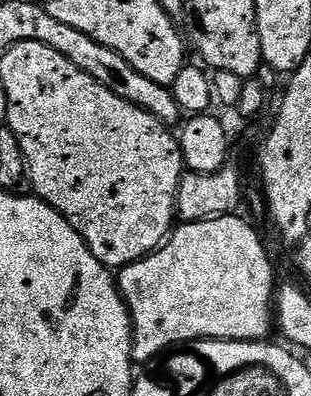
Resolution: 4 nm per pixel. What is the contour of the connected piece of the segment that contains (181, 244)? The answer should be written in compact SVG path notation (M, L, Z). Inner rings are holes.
M237 213L226 214L223 218L209 218L208 220L204 220L203 222L182 222L181 225L177 227L167 237L166 241L162 243L161 246L158 247L154 253L149 254L148 257L143 258L140 262L133 262L132 264L128 264L127 266L121 267L117 271L116 281L118 283L118 288L121 293L123 300L126 302L126 306L130 309L130 323L134 326L134 361L138 364L149 364L154 361L155 358L158 357L159 354L169 351L171 347L175 344L189 344L191 342L197 342L199 340L217 340L220 342L261 342L263 340L269 339L271 337L270 333L275 333L276 330L276 285L274 286L274 266L270 263L270 254L266 251L266 246L262 243L262 238L257 234L256 231L253 230L252 227L249 226L248 223L245 222L244 219L238 218L239 215Z

